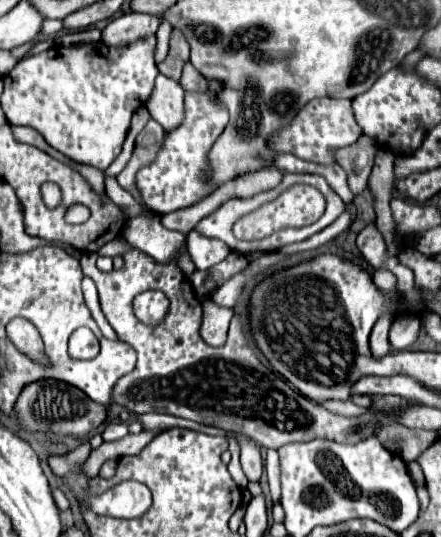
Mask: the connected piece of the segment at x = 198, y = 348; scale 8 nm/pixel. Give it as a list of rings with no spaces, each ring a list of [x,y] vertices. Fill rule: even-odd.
[[[137,248],[123,258],[125,266],[121,270],[113,270],[109,274],[97,270],[95,260],[97,256],[83,254],[81,270],[97,284],[101,308],[117,338],[125,340],[137,350],[137,364],[133,372],[121,376],[111,390],[111,404],[123,406],[137,414],[161,412],[209,426],[219,426],[227,432],[249,436],[265,448],[279,448],[289,442],[313,438],[357,444],[359,440],[375,436],[379,426],[395,422],[395,410],[419,404],[411,398],[387,394],[371,398],[371,406],[361,416],[347,418],[331,414],[299,394],[281,376],[273,374],[273,370],[263,364],[261,352],[249,338],[249,330],[241,318],[231,320],[225,346],[213,348],[205,344],[199,336],[203,318],[201,302],[197,300],[189,278],[175,264],[159,264]],[[151,288],[163,290],[169,298],[165,320],[161,320],[159,326],[147,326],[133,314],[133,290]]]

